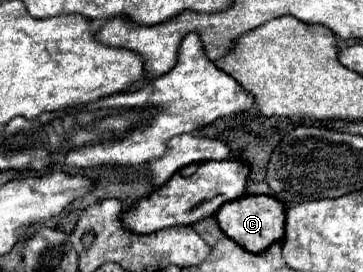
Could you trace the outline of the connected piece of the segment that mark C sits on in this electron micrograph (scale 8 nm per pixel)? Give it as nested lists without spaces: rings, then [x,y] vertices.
[[[244,195],[240,199],[224,203],[216,211],[214,217],[218,221],[218,227],[232,241],[236,241],[240,247],[244,247],[246,251],[252,251],[252,253],[260,253],[268,245],[272,245],[274,241],[280,241],[284,237],[284,225],[286,225],[284,217],[286,217],[286,211],[284,211],[282,203],[276,197],[268,197],[268,195]]]

